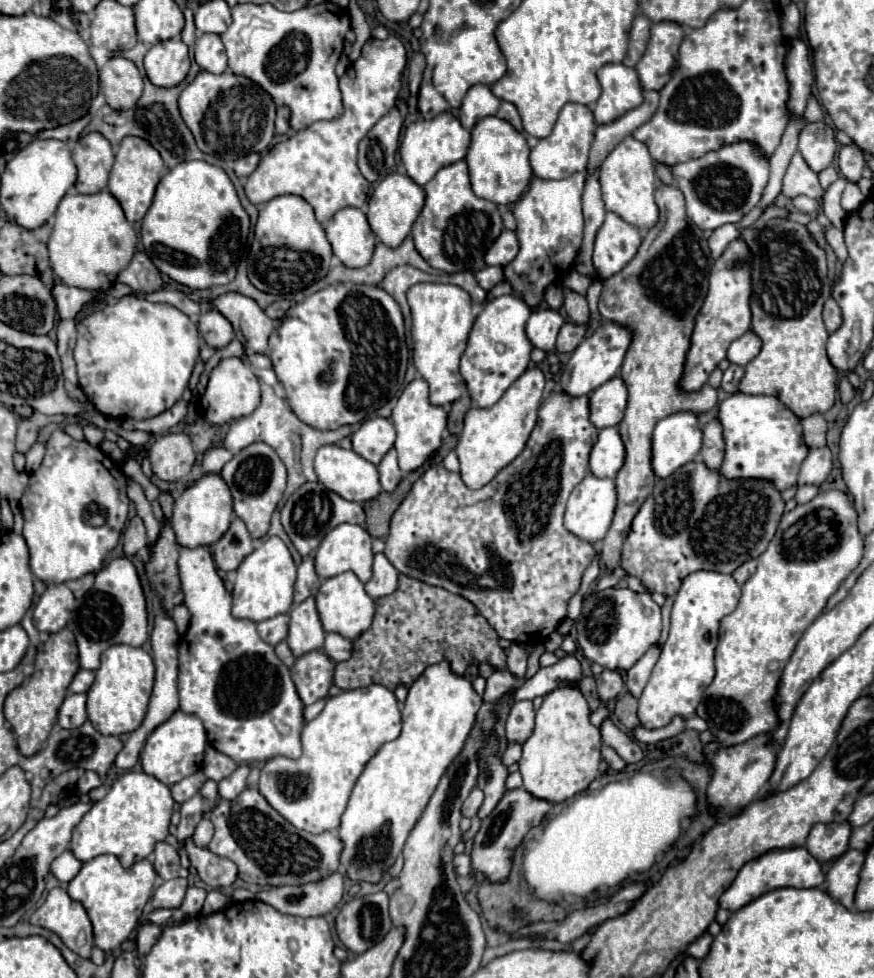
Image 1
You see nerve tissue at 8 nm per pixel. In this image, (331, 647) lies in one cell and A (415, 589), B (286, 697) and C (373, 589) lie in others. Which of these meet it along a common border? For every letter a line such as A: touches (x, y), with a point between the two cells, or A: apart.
A: touches (350, 655)
B: apart
C: apart

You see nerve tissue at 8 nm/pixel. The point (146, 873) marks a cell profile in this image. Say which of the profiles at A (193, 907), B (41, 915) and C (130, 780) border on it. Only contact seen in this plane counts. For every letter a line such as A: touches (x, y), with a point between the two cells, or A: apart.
A: apart
B: touches (85, 911)
C: touches (117, 859)

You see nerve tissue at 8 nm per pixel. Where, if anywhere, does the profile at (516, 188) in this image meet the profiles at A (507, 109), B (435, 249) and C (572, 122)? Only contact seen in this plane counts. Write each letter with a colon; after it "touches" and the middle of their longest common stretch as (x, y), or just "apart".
A: touches (509, 123)
B: touches (473, 190)
C: touches (529, 161)

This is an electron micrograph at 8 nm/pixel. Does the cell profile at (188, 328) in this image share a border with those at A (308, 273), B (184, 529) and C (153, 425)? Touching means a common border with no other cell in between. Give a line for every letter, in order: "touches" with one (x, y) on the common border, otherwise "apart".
A: apart
B: apart
C: touches (166, 409)

